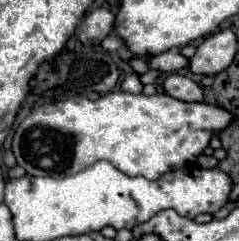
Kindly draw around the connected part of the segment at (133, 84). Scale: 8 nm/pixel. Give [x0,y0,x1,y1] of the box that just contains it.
[121,74,143,94]

